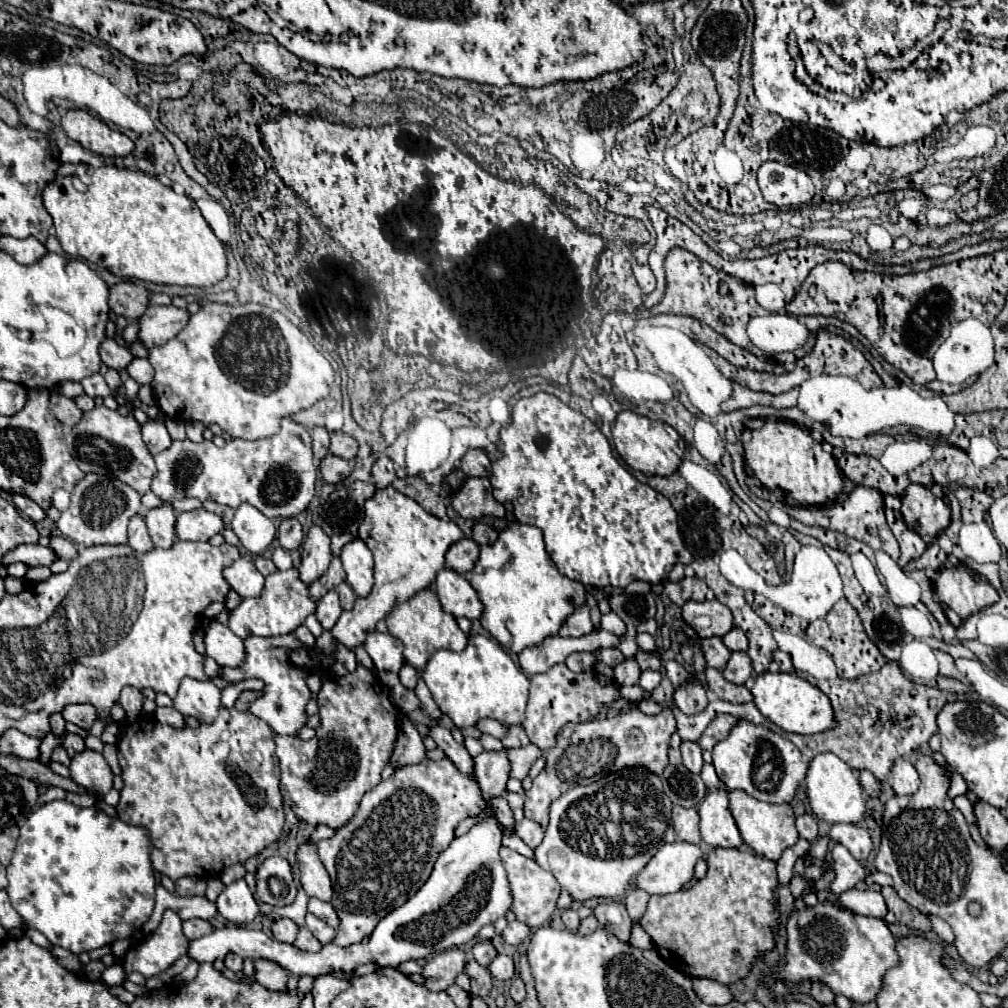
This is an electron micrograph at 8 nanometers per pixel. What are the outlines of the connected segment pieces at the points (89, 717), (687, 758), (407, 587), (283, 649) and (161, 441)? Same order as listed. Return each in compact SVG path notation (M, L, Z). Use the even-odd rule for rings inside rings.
M68 705L64 711L62 711L62 717L68 721L68 723L74 723L76 727L88 731L96 719L96 709L92 705Z
M684 741L680 745L680 751L682 751L682 761L684 761L684 767L692 773L700 773L702 771L702 765L704 765L704 759L702 759L702 749L698 743L692 743L692 741Z
M386 487L374 493L364 505L364 521L360 525L360 539L374 555L374 587L368 597L358 597L352 611L342 611L332 633L332 649L342 643L346 649L356 651L374 631L376 623L392 611L394 603L410 599L420 589L426 589L442 569L448 547L464 539L462 529L450 519L438 519L426 513L414 499L398 493L394 487Z
M294 633L278 637L246 637L244 649L246 649L244 663L238 667L220 667L218 677L228 681L230 685L242 683L246 679L262 679L264 681L262 695L248 705L248 711L264 719L278 735L298 737L300 729L308 723L306 703L312 697L306 685L306 677L316 671L316 665L320 665L316 651L322 653L322 649L316 645L306 647L304 643L298 641Z
M148 421L142 425L142 439L148 445L148 451L152 455L158 455L160 451L168 449L172 443L164 423L158 423L158 421Z

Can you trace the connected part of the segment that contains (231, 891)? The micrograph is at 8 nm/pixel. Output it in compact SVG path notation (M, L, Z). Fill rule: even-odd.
M244 879L230 883L216 899L218 913L236 925L248 925L258 915L258 903L254 901Z

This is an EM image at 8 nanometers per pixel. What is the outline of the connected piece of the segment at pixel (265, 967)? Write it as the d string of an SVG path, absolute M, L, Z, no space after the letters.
M254 959L254 977L260 985L264 985L266 989L272 989L272 991L284 991L286 989L286 981L288 981L288 975L286 971L270 961L270 959Z

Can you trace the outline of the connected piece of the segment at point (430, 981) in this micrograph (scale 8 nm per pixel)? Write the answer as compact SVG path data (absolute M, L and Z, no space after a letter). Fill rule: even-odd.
M458 947L438 953L422 969L422 975L426 979L424 985L430 991L444 991L464 971L464 965L466 965L466 953Z

